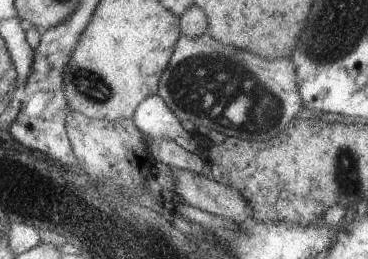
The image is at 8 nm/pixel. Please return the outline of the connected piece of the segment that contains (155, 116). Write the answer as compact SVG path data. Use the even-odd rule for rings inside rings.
M158 94L142 100L141 104L137 105L132 119L145 138L173 141L189 152L199 150L203 158L207 156L207 152L199 148L203 144L199 144L193 134L183 129L181 118L177 118L177 115Z

